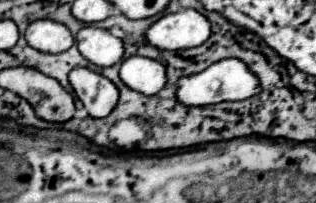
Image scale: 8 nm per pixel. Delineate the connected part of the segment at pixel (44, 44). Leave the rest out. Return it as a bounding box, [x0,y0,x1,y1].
[25,20,73,52]

